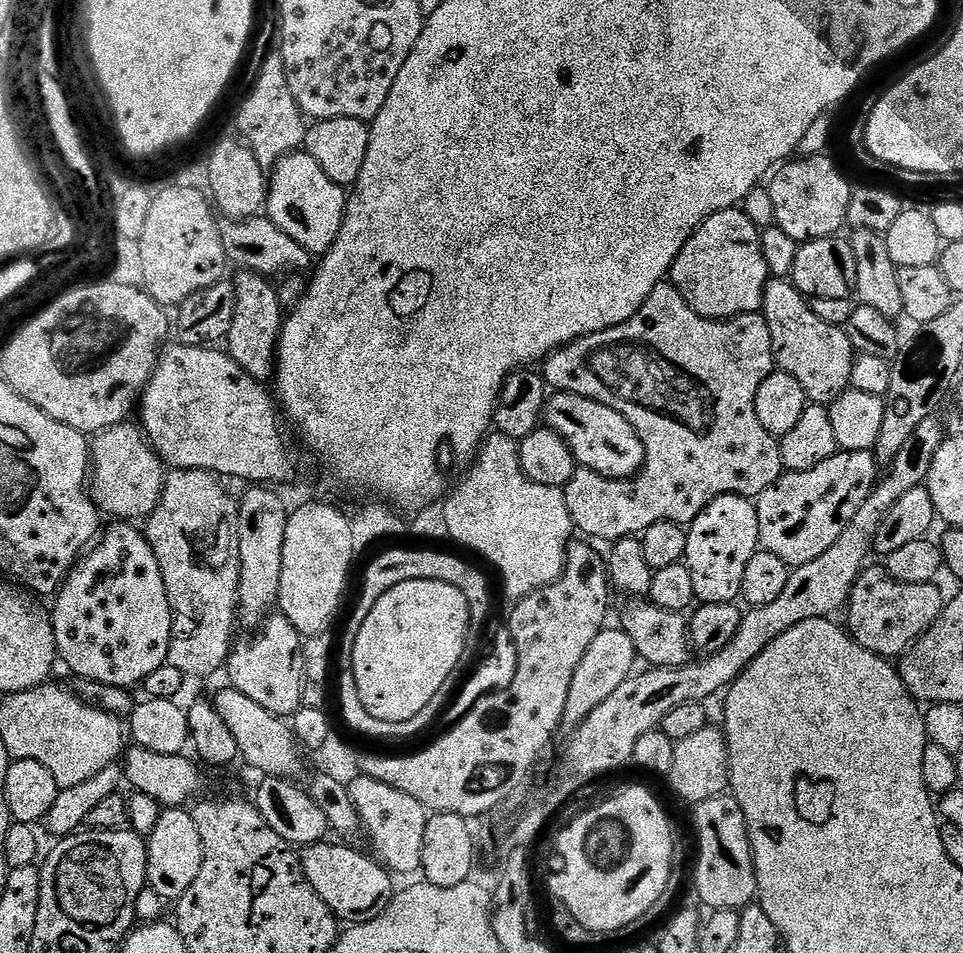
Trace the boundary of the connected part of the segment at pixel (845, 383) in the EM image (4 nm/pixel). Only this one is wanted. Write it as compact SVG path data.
M772 278L764 288L764 321L770 326L770 342L772 353L776 356L779 371L790 374L802 386L802 390L813 404L831 405L843 392L849 391L852 383L852 367L858 355L852 347L847 331L839 324L822 322L818 314L814 314L811 303L802 295L788 278Z

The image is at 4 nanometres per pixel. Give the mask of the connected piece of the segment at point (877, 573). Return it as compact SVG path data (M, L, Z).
M865 567L860 577L856 579L852 595L848 597L846 628L866 650L885 658L899 658L937 620L944 609L946 596L936 589L935 583L898 582L889 574L887 567L872 567Z

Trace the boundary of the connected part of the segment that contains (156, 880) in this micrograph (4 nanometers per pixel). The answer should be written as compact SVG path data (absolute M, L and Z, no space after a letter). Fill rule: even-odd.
M164 808L158 818L158 826L149 836L148 841L148 882L147 887L156 891L162 901L175 902L190 890L198 870L202 870L202 834L194 826L191 811L179 808ZM185 811L185 812L184 812Z

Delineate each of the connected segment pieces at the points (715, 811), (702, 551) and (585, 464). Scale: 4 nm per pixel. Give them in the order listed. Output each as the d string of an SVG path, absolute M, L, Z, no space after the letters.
M725 794L695 805L694 812L696 840L700 843L700 857L696 860L696 892L701 902L708 910L747 908L756 900L756 867L742 806L738 806L731 794Z
M720 496L710 506L698 514L686 528L686 550L683 563L688 565L690 578L694 581L694 594L700 604L731 604L740 596L742 590L742 577L746 574L746 566L750 558L760 548L760 535L758 534L758 514L756 505L747 496Z
M556 392L549 395L546 401L543 423L554 429L567 442L568 449L574 454L577 465L589 473L605 476L611 480L630 480L644 466L642 438L638 438L634 426L630 426L630 422L626 422L626 418L618 414L618 410L610 410L610 406L602 402L594 402L590 398L573 392Z

